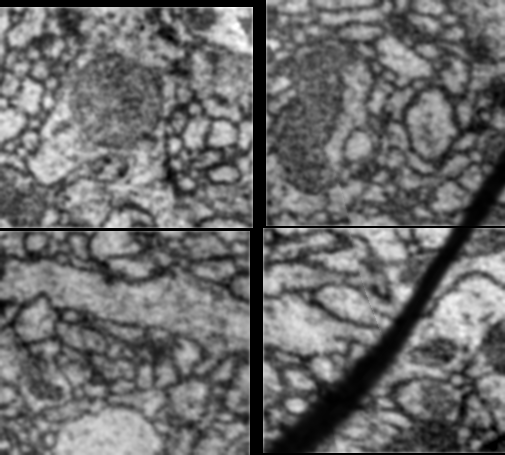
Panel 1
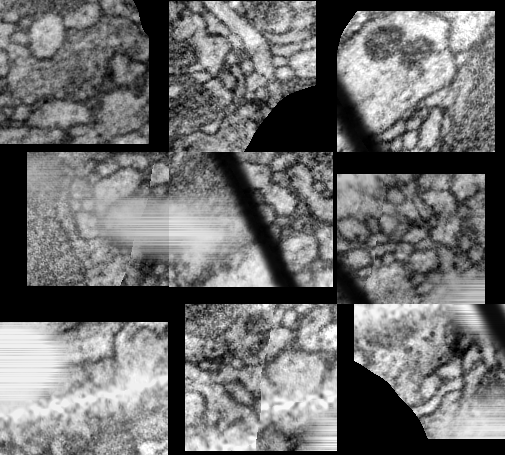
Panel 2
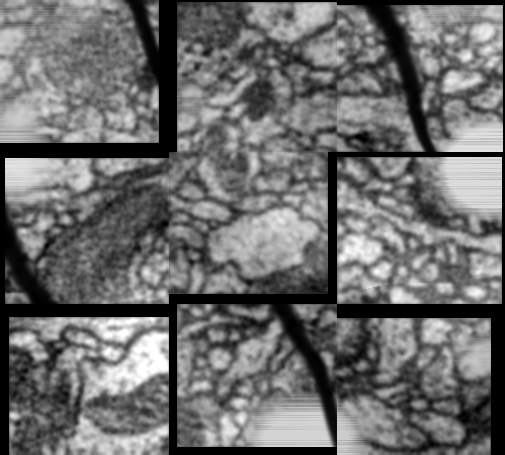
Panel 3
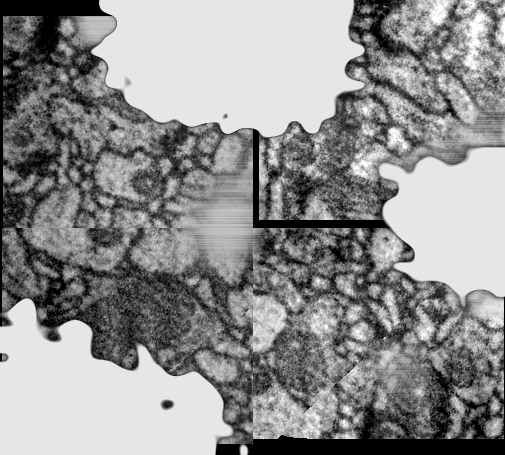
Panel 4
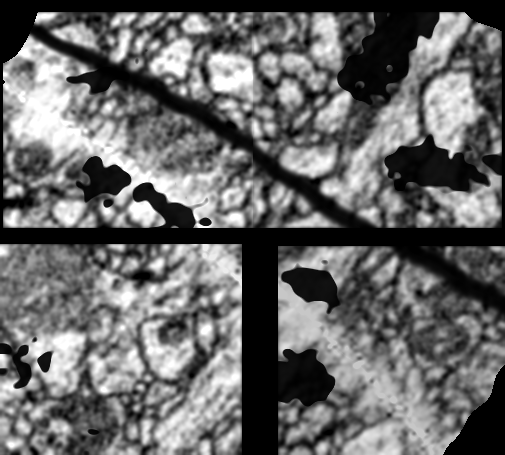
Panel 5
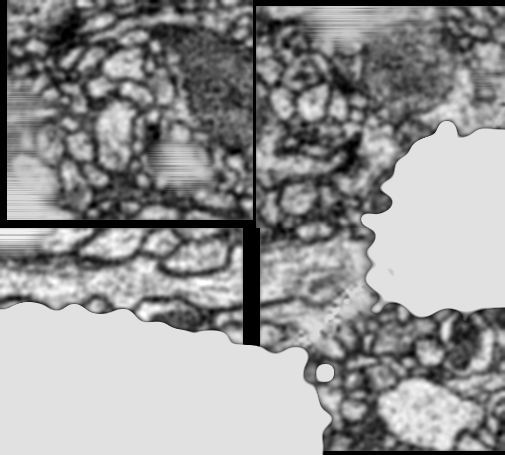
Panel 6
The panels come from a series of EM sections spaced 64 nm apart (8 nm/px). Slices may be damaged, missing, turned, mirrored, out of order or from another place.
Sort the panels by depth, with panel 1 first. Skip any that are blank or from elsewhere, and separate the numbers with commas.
1, 5, 6, 3, 2, 4

